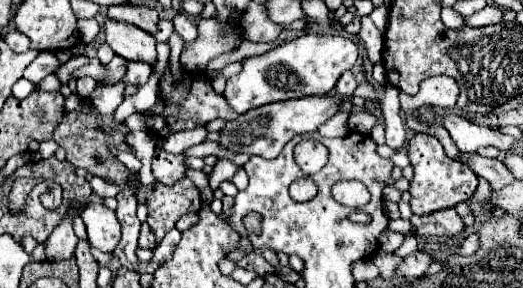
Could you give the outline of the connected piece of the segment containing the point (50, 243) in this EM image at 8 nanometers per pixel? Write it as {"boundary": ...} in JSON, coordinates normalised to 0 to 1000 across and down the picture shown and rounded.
{"boundary":[[[136,729],[124,750],[124,764],[86,833],[86,889],[94,910],[117,910],[117,903],[140,896],[140,875],[151,833],[140,806],[140,750],[147,750],[147,736]]]}

